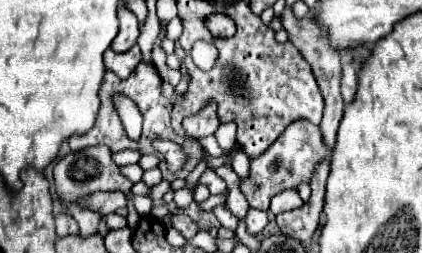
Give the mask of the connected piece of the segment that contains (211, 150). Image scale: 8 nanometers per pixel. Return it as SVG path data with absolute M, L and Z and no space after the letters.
M214 135L203 137L200 139L200 143L206 153L213 157L226 156L228 158L227 164L230 164L231 160L231 151L230 152L222 152L216 138Z

